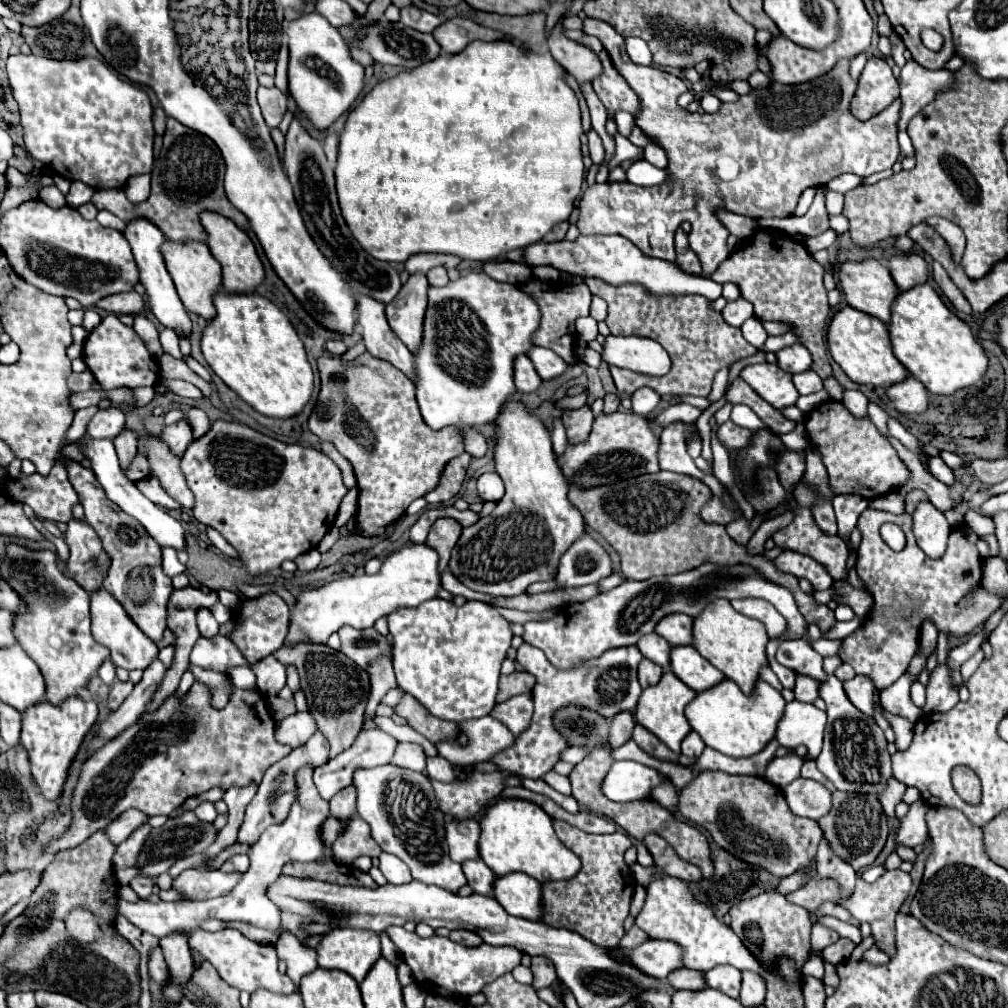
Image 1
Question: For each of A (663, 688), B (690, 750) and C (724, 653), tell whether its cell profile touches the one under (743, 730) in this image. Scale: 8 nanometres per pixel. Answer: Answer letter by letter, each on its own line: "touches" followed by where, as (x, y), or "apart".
A: touches (685, 713)
B: touches (700, 737)
C: touches (741, 689)

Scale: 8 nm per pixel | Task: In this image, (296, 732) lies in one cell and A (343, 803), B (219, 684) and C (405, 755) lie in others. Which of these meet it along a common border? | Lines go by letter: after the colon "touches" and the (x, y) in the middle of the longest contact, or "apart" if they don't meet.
A: apart
B: apart
C: apart

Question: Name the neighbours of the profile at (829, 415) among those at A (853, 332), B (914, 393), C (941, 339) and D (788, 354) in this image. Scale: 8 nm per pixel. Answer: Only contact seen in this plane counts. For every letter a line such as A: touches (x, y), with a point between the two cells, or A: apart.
A: apart
B: apart
C: apart
D: apart

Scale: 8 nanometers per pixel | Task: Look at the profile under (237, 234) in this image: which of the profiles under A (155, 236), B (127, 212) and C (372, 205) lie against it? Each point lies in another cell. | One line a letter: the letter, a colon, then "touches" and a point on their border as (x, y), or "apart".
A: apart
B: touches (219, 214)
C: apart

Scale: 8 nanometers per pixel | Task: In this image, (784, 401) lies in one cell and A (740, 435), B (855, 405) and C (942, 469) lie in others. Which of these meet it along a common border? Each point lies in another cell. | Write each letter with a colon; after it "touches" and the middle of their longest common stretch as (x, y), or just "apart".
A: apart
B: apart
C: apart

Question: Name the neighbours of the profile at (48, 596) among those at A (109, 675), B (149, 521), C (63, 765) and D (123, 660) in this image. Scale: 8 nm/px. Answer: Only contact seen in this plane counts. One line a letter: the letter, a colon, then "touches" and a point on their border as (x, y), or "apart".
A: touches (101, 664)
B: apart
C: touches (62, 702)
D: touches (91, 629)

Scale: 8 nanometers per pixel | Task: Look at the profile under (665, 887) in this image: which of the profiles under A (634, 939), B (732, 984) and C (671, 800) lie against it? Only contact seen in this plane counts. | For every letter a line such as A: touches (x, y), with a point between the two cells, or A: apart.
A: touches (643, 930)
B: touches (722, 964)
C: apart

